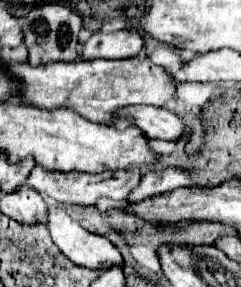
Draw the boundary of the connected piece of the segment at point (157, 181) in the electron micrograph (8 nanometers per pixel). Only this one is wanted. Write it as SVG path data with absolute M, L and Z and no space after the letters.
M147 168L141 172L139 186L129 192L127 202L135 204L135 202L141 202L145 198L159 196L159 194L171 192L171 190L181 188L181 186L191 186L191 174L189 172L181 172L181 170L173 170L173 168L167 168L163 172L151 172Z

